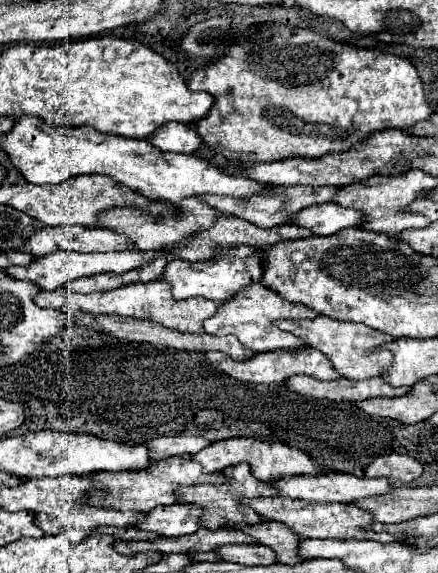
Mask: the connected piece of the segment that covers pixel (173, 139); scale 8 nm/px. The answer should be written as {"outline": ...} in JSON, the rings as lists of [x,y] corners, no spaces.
{"outline":[[[168,122],[162,128],[158,128],[150,138],[150,144],[158,146],[162,152],[182,152],[192,154],[200,148],[202,138],[194,130],[192,124],[180,124],[180,122]]]}

